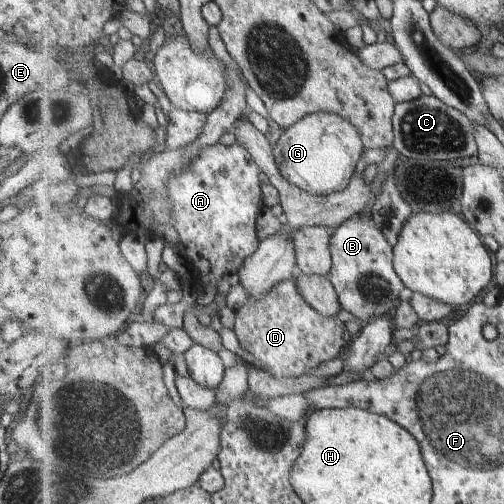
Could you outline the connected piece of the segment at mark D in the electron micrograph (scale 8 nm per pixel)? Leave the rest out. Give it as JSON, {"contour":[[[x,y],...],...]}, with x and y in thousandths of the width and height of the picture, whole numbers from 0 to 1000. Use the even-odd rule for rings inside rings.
{"contour":[[[589,550],[546,565],[518,597],[494,595],[466,623],[464,659],[476,687],[548,748],[613,742],[637,718],[677,706],[700,673],[673,631],[633,623],[591,577]]]}

